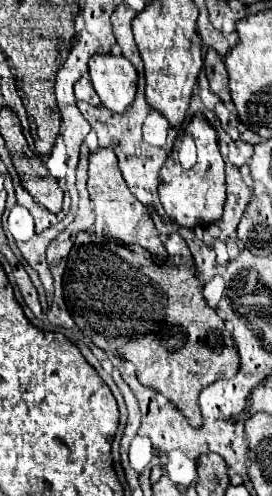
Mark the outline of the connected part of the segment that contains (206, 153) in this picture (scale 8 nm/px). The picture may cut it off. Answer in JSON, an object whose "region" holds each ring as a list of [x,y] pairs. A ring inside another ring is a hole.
{"region":[[[197,114],[189,124],[187,132],[193,136],[197,144],[197,164],[191,170],[183,170],[177,158],[177,150],[173,150],[159,172],[159,198],[171,220],[185,228],[207,226],[223,216],[225,204],[225,160],[219,154],[217,132],[209,126],[203,114]]]}

